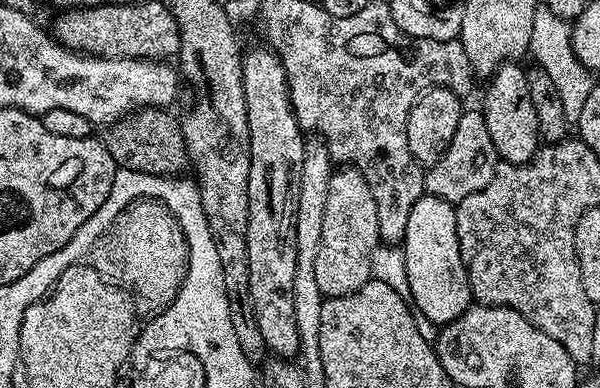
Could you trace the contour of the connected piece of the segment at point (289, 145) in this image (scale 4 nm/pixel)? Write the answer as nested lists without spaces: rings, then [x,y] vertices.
[[[261,46],[262,48],[254,48],[245,53],[242,58],[242,77],[244,78],[244,102],[248,102],[248,138],[250,139],[250,169],[248,170],[248,294],[252,302],[252,314],[256,314],[256,326],[260,326],[260,334],[264,337],[267,349],[275,357],[278,358],[294,358],[298,356],[298,347],[300,346],[300,330],[296,330],[296,309],[292,302],[292,281],[296,278],[296,206],[298,205],[298,191],[300,190],[300,166],[304,162],[304,150],[306,149],[307,141],[304,139],[304,133],[301,126],[296,122],[296,116],[290,105],[290,91],[288,90],[288,82],[284,74],[284,66],[280,62],[280,58],[275,52],[271,52],[269,47]]]

